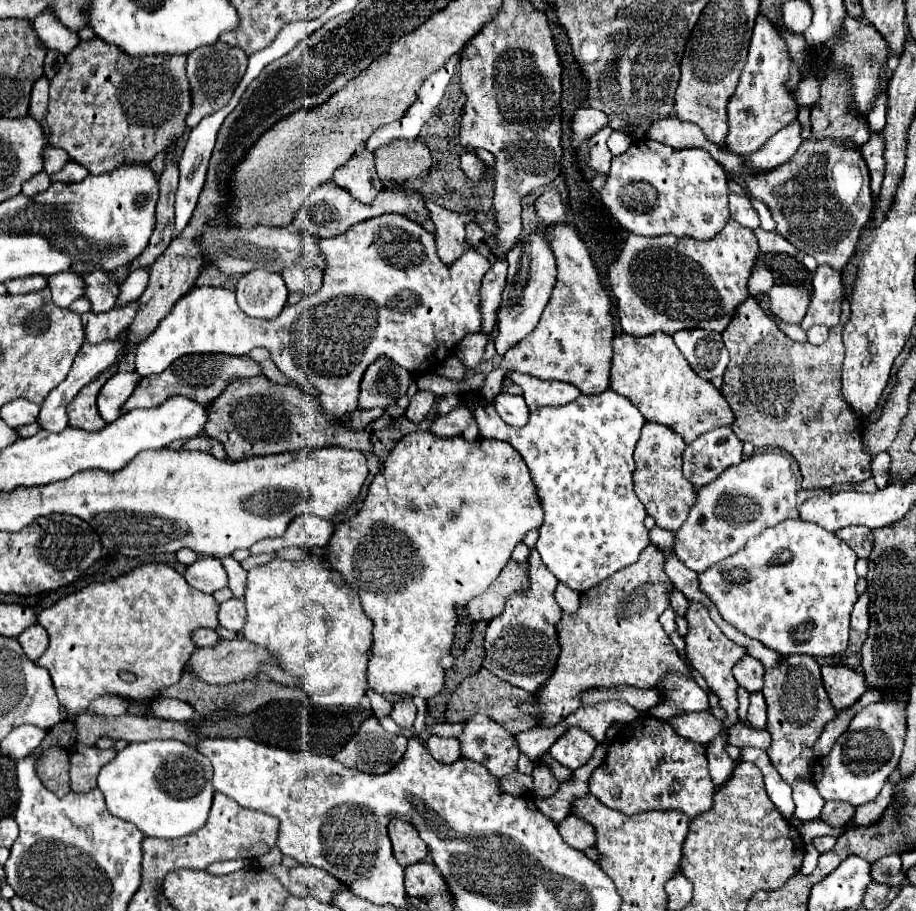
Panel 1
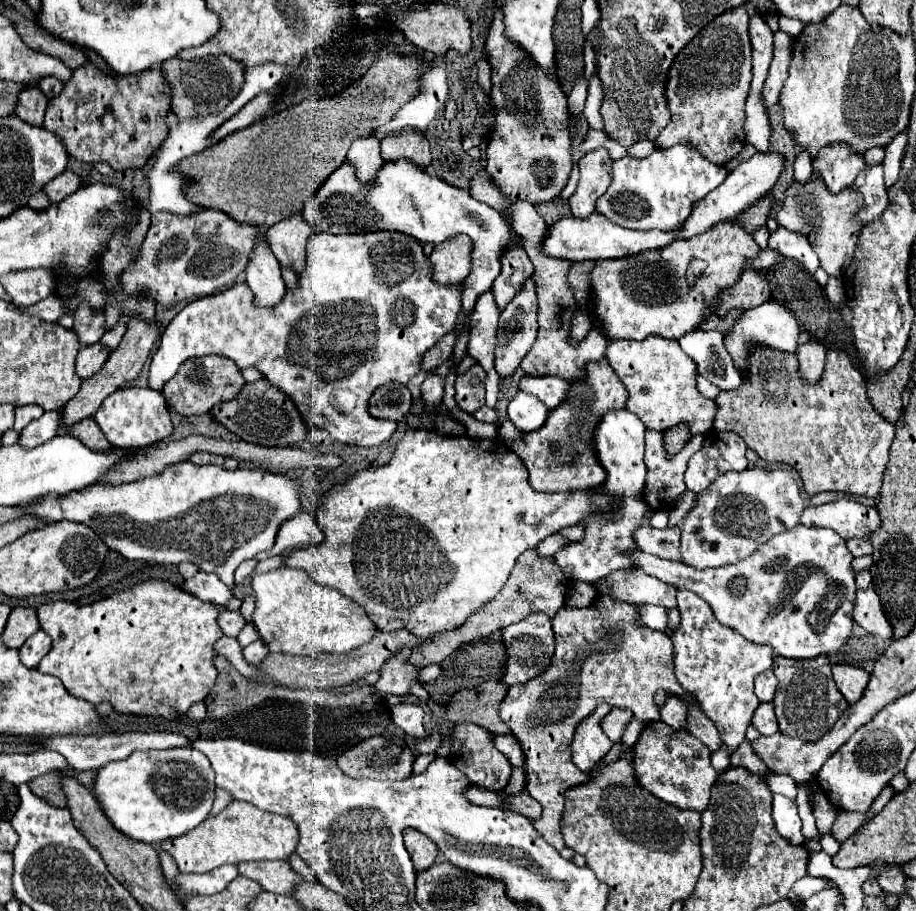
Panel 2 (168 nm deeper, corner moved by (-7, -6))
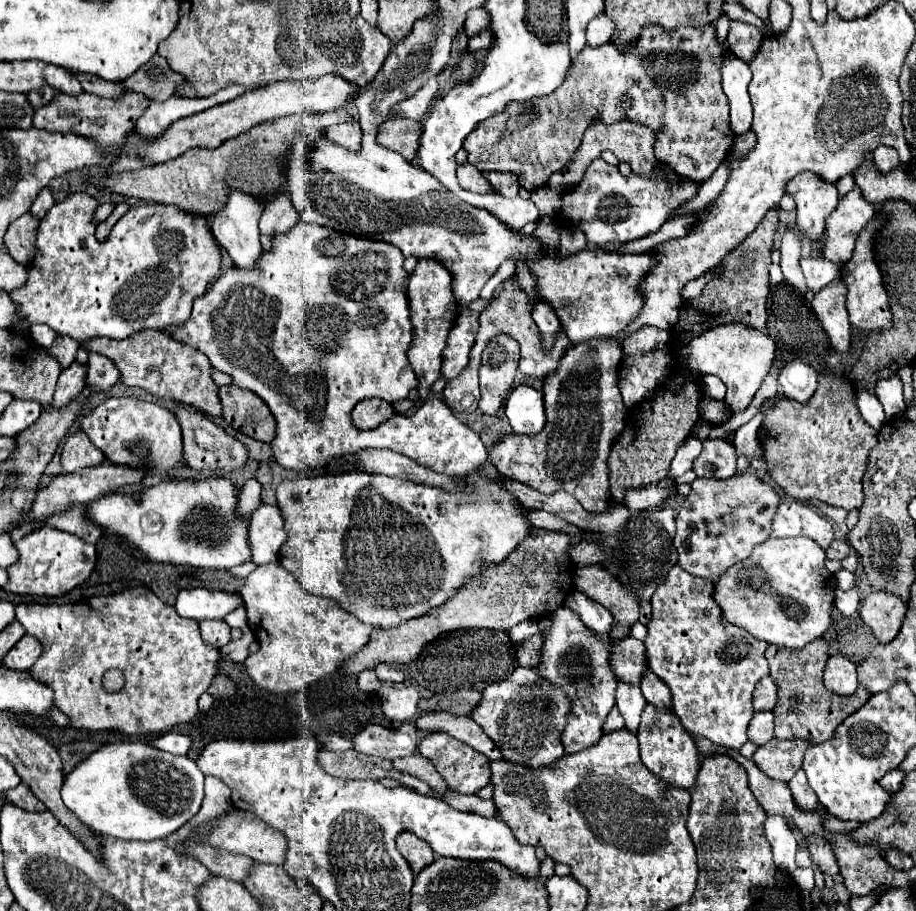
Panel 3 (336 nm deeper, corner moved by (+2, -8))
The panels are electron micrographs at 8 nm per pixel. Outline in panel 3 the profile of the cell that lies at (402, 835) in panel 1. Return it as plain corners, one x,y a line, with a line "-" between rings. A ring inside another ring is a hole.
402,832
396,838
396,844
398,844
398,852
406,858
406,862
410,864
414,874
418,874
424,866
432,864
432,860
434,860
432,848
424,840
414,836
412,832

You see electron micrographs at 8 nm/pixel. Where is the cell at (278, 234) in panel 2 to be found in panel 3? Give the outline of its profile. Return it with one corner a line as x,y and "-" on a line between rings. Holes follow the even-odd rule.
282,194
264,208
260,218
260,234
274,238
280,234
290,232
298,224
298,212
294,210
294,204
290,202
288,194

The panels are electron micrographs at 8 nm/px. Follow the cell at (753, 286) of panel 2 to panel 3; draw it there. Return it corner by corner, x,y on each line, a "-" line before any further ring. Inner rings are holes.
696,278
696,280
688,282
688,284
682,288
682,298
684,298
684,300
698,298
702,290
704,290
704,282
702,282
702,278

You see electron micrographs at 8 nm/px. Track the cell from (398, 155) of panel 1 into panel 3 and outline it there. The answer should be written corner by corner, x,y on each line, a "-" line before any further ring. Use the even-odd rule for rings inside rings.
392,118
380,124
376,142
388,150
400,152
406,160
416,158
416,146
422,134
420,122
406,122
404,118

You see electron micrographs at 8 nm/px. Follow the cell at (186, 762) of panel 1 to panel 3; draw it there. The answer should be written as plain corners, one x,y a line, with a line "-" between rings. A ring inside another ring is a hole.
114,742
76,764
62,784
64,804
94,832
150,842
184,826
202,804
204,774
188,756
154,750
144,742

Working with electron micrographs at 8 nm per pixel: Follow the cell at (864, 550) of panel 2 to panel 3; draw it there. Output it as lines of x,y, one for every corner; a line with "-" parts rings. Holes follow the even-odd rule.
836,538
836,540
832,542
832,546
826,550
826,554
828,554
830,560
844,560
848,554
852,554
852,546
850,546
846,540

